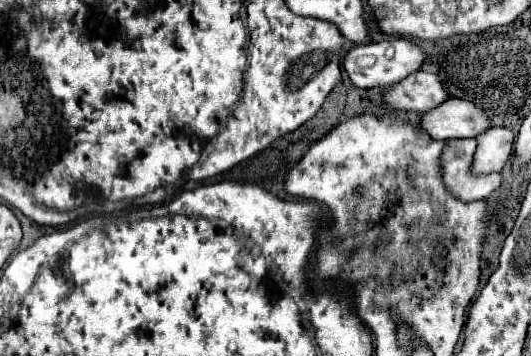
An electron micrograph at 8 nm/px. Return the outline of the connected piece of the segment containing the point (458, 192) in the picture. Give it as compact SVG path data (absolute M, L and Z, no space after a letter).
M449 139L441 153L441 175L443 185L461 201L479 201L489 197L499 185L501 175L471 175L471 163L475 153L475 139Z

